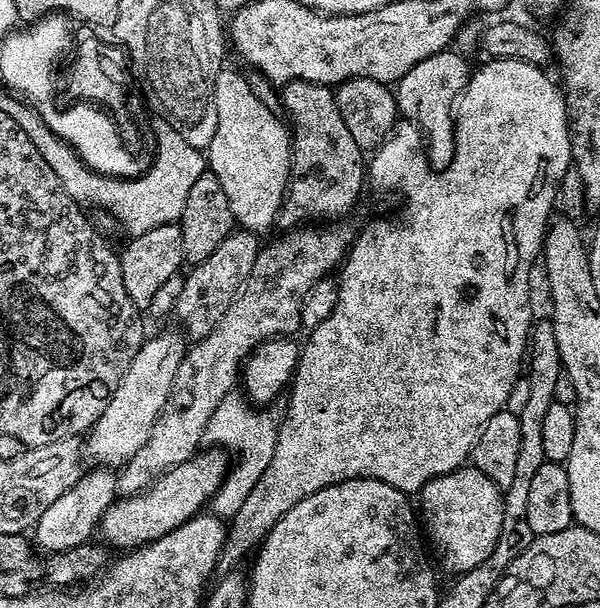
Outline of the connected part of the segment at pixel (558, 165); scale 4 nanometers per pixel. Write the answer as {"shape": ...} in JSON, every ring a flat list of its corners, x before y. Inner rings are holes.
{"shape":[[497,58,495,60,485,61,486,64,480,71,473,73,469,77,468,85,465,86,463,94,458,99,458,109,454,114,454,125,456,127,456,151,452,157,452,163,445,166,442,170,433,170,428,164,428,156,424,148,424,140,420,136,418,127,412,125,407,120,397,121,395,129,388,137,375,148,371,155,370,161,366,166,366,178,376,190,389,190,392,194,397,194,398,197,404,198,404,203,401,204,400,210,396,210,393,214,388,214,385,218,376,218,360,235,357,236,356,242,351,243,350,249,347,251,346,257,342,263,340,274,340,287,336,290,336,303,332,306,332,311,317,324,312,330,312,335,308,338,308,343,303,343,300,346,300,358,296,361,296,368,292,375,290,389,288,394,288,411,284,414,284,422,279,423,276,432,276,443,274,444,274,454,270,456,270,464,266,468,266,472,262,472,262,476,258,480,258,484,254,484,254,488,250,488,250,496,246,496,246,501,242,503,242,508,238,508,238,512,232,515,230,525,227,527,224,535,224,547,220,553,220,559,216,562,217,571,228,572,243,560,247,554,248,549,259,547,260,543,264,541,265,536,274,528,274,524,278,524,278,520,282,520,282,516,286,516,286,512,290,512,290,508,294,508,294,504,298,504,298,500,306,500,306,496,314,496,314,492,318,492,327,486,333,486,339,482,345,482,351,478,377,478,386,484,390,484,394,488,398,488,403,494,409,496,415,495,421,487,423,487,431,478,437,478,443,474,450,473,451,470,458,470,461,466,469,461,472,445,476,443,476,437,480,435,480,430,486,424,486,420,490,420,490,416,494,416,494,412,505,409,509,405,508,397,512,394,512,385,516,382,516,377,520,374,520,361,525,361,526,347,530,342,530,327,533,325,534,317,527,310,528,306,528,269,532,265,537,265,538,259,542,254,542,247,544,245,544,235,550,225,550,215,553,213,552,201,556,198,556,185,563,180,567,174,570,174,570,167,572,166,572,133,568,130,568,109,564,103,564,91,559,85,556,86,550,79,544,75,545,71,534,63,526,63,522,60]]}

